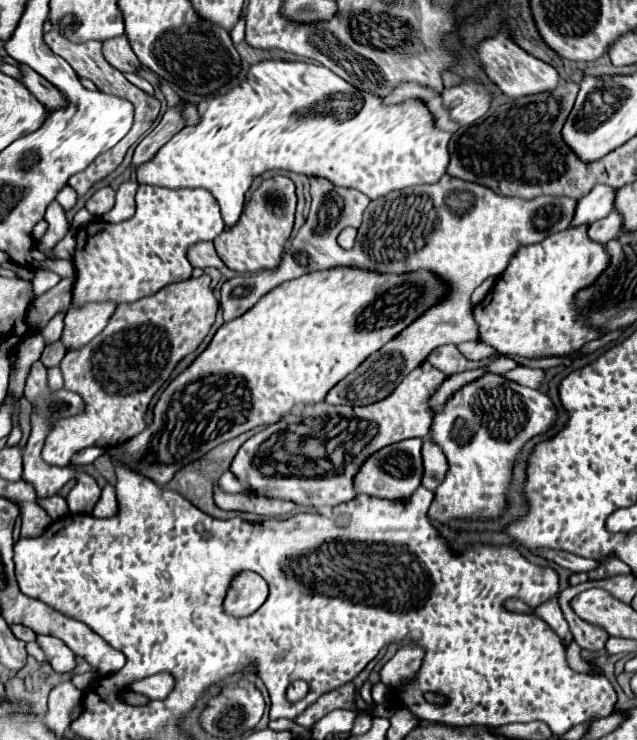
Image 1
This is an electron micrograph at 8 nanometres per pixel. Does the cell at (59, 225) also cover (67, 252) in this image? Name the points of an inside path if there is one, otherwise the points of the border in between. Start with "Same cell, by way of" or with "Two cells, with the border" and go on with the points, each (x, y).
Two cells, with the border (57, 259), (56, 256), (53, 256), (54, 247), (66, 236), (66, 233), (71, 228)

